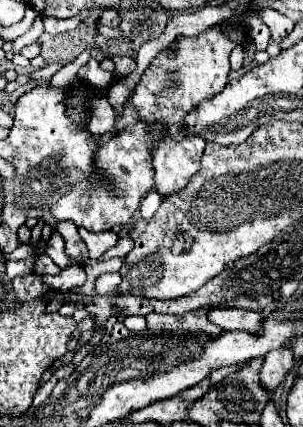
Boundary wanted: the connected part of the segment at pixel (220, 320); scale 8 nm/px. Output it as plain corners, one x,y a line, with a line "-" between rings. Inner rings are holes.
221,308
221,310
211,310
209,320
223,330
243,330
251,332
253,336
259,336
263,332
263,314
261,312
251,312
251,310
241,310
241,308

